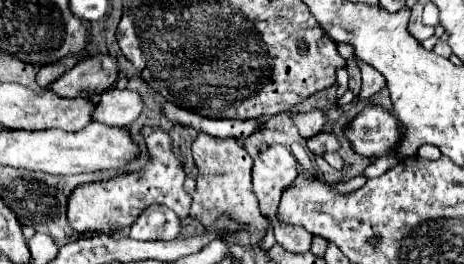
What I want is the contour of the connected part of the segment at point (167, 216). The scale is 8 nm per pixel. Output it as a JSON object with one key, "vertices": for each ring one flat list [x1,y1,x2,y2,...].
{"vertices":[[152,204,130,226,134,240,174,240,180,234,180,218,166,206]]}

